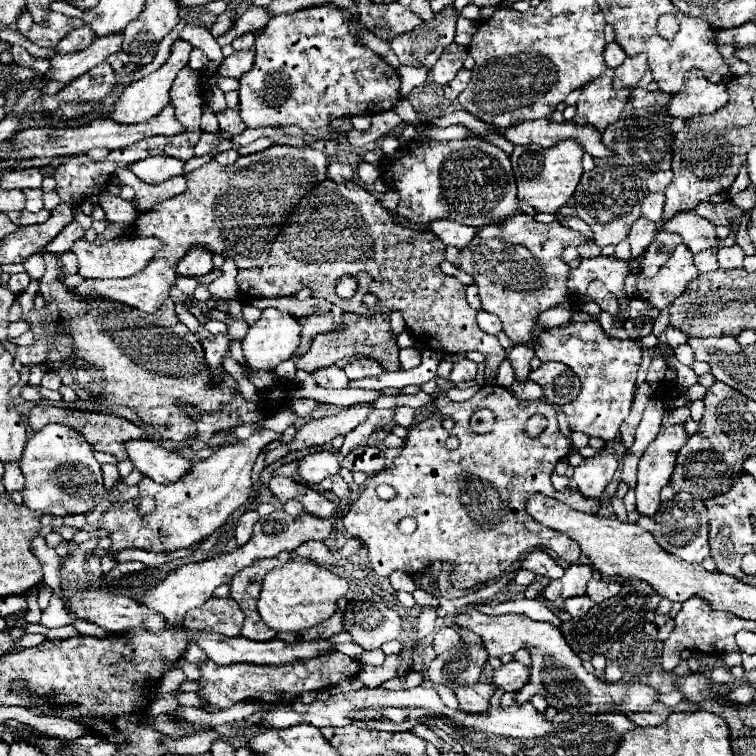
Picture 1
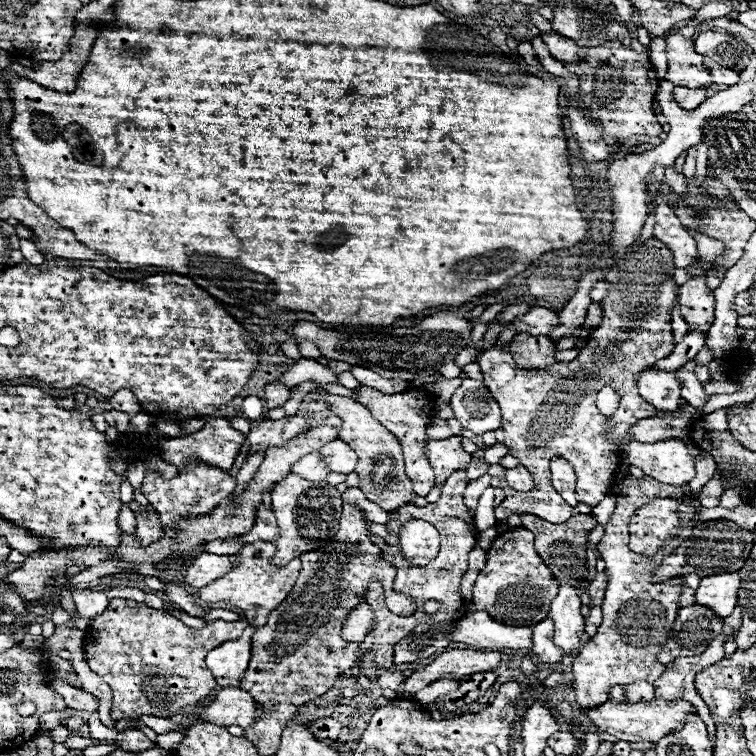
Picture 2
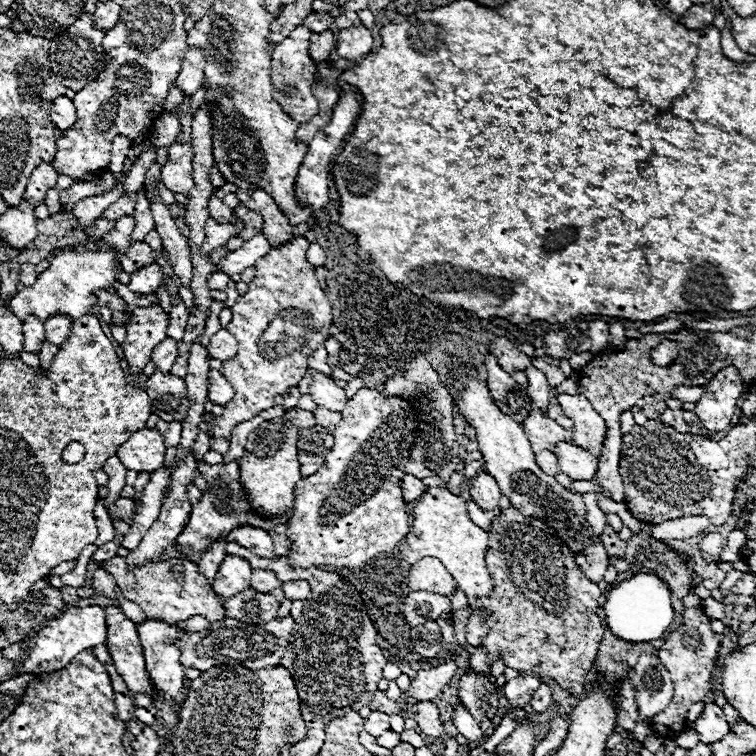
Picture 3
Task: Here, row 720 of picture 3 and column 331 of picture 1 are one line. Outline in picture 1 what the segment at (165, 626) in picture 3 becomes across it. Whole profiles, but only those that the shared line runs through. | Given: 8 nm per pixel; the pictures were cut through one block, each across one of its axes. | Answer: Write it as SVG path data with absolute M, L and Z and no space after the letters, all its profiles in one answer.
M332 162L328 166L328 176L334 182L346 182L346 180L354 178L354 168L348 162Z

